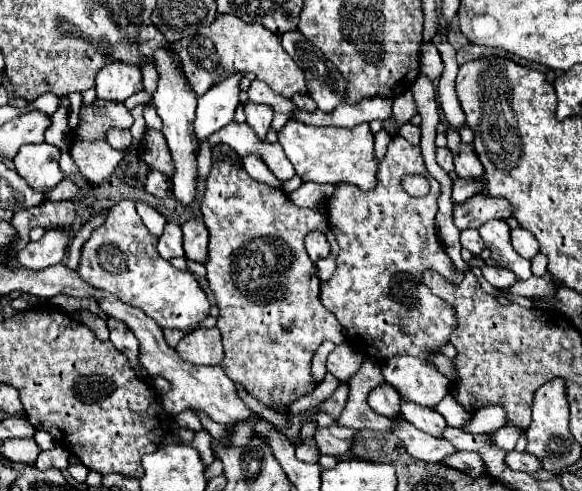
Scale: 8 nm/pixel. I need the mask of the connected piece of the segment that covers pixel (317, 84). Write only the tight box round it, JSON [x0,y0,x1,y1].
[280,30,344,112]

